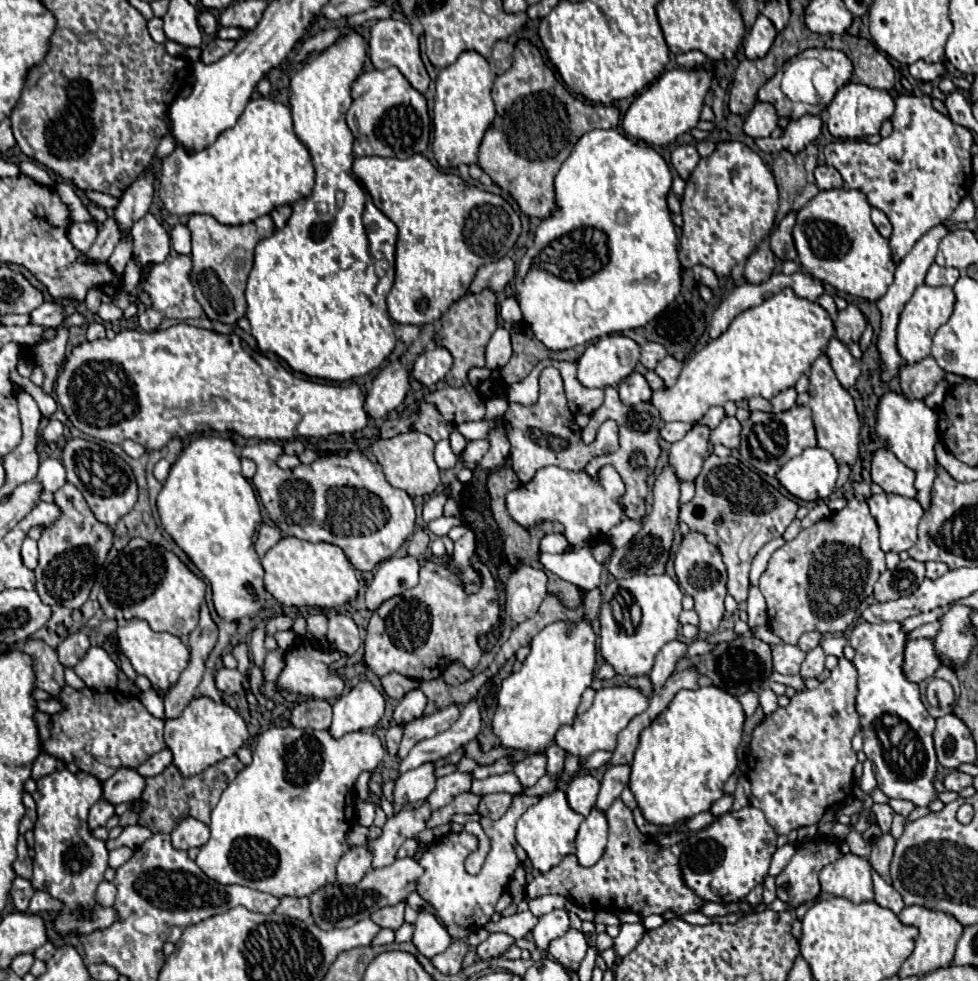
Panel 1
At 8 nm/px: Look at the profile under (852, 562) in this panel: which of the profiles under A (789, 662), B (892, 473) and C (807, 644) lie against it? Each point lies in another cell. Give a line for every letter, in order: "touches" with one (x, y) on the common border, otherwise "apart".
A: touches (789, 643)
B: apart
C: touches (809, 631)

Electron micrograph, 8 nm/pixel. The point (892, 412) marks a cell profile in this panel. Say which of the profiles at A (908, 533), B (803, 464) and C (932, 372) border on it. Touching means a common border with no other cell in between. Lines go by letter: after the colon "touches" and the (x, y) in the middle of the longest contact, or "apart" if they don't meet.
A: touches (919, 503)
B: apart
C: touches (910, 398)

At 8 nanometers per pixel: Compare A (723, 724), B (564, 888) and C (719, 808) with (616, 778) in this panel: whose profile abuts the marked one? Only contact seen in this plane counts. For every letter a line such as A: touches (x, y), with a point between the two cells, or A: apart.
A: touches (629, 775)
B: touches (611, 803)
C: apart

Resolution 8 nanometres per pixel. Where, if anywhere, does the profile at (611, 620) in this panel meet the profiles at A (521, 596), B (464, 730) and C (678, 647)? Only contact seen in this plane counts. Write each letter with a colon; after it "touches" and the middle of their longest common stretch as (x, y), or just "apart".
A: apart
B: apart
C: touches (657, 654)

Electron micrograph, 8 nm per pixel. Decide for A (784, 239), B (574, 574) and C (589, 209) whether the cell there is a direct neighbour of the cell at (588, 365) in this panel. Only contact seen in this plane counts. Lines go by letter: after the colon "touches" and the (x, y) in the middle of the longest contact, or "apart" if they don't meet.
A: apart
B: apart
C: touches (606, 334)

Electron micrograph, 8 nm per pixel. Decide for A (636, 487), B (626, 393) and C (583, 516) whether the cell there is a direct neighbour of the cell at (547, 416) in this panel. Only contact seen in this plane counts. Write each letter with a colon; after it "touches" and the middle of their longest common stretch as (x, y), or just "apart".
A: touches (595, 437)
B: apart
C: touches (550, 465)

